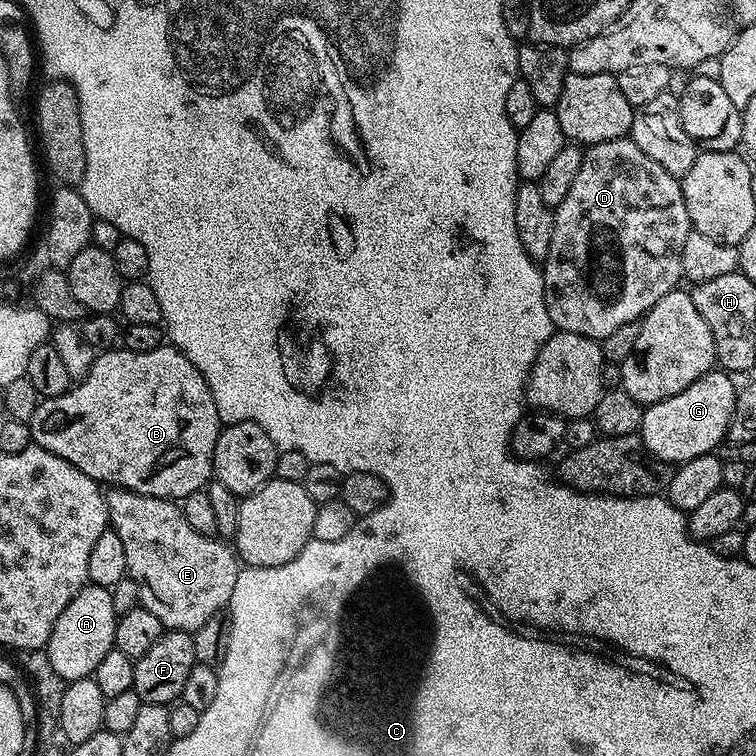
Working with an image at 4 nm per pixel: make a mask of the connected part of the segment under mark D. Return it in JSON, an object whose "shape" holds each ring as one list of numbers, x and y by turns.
{"shape":[[631,138,591,145,584,153,584,161,570,186,570,194,566,194,566,198,562,198,562,202,554,210,554,215,556,217,554,238,550,238,550,250,547,258,542,261,542,271,544,273,546,310,550,310,552,323,559,331,582,334,591,340,603,342,607,336,614,334,614,330,618,330,618,326,626,326,630,322,643,318,665,294,673,291,679,285,676,283,681,283,682,246,686,242,689,232,693,231,690,214,686,210,683,183,666,170,662,170,662,166,658,166,658,162,654,162,654,158,650,158,650,154,642,154,642,150,638,150,638,146]]}

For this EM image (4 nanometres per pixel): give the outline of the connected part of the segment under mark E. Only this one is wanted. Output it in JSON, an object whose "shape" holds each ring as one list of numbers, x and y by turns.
{"shape":[[117,487,107,493,106,499,111,531,122,538,128,575,140,587,140,604,155,614,168,630,195,634,203,624,213,623,215,616,212,615,219,608,227,609,234,594,234,582,241,570,235,551,229,545,227,548,223,539,198,534,198,530,186,522,179,503]]}

